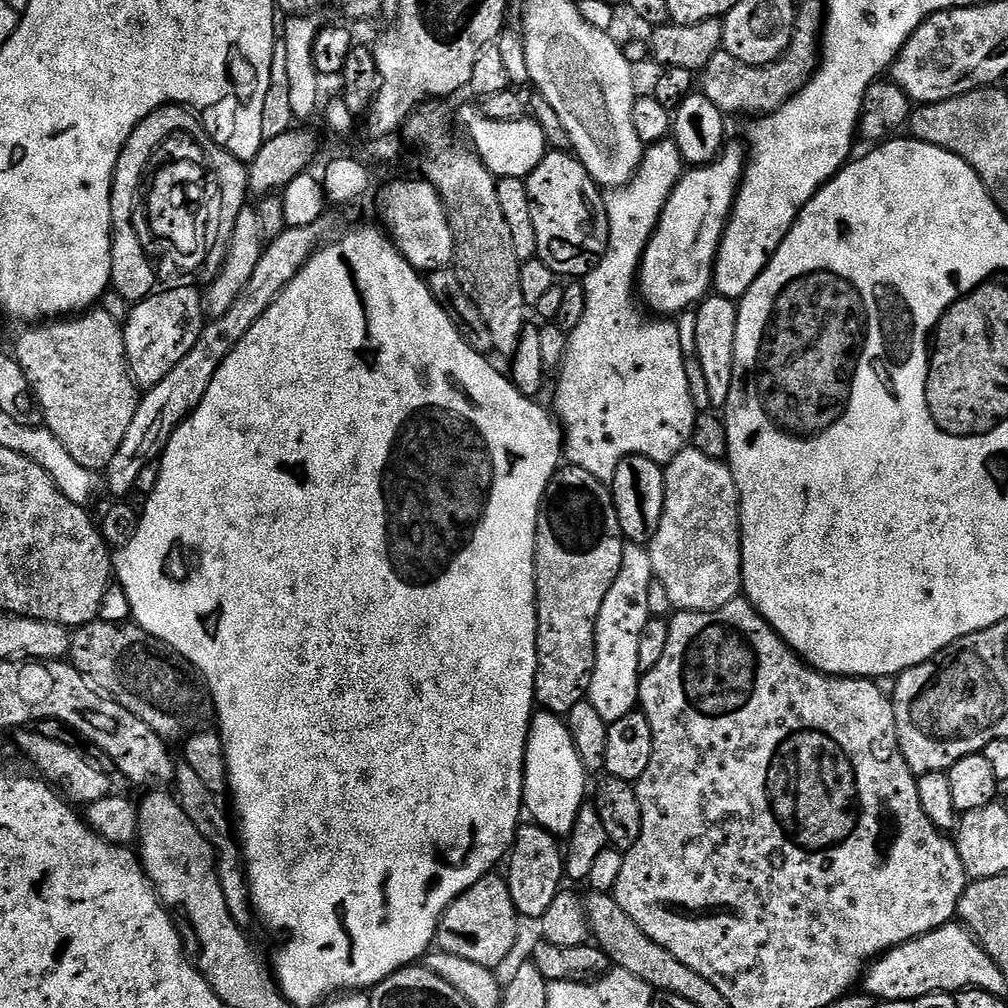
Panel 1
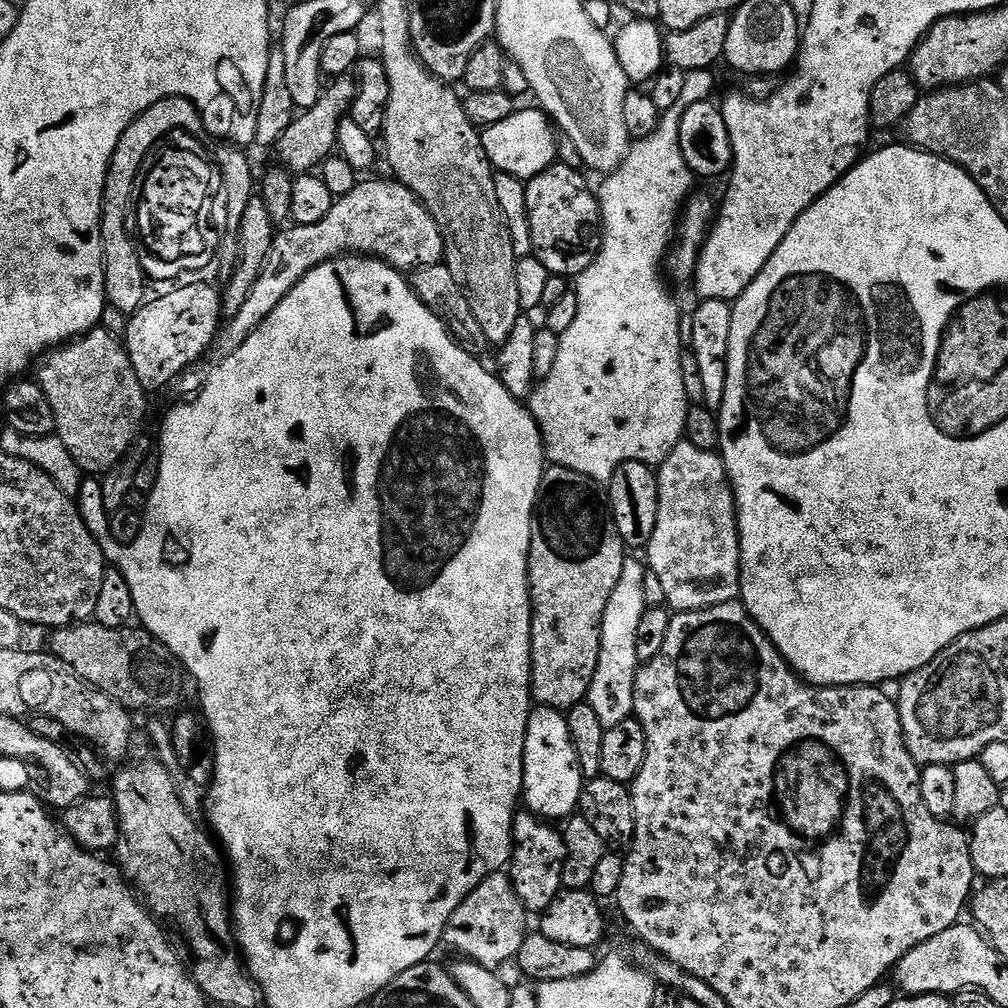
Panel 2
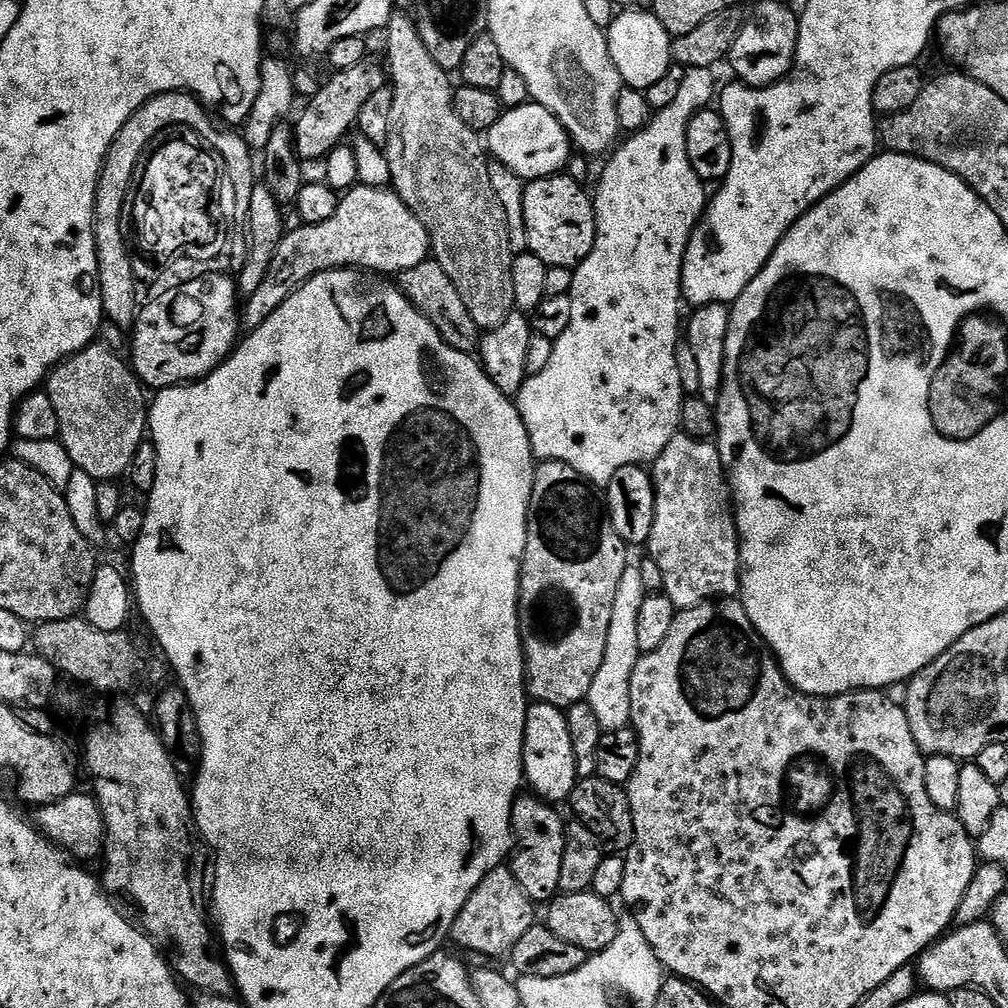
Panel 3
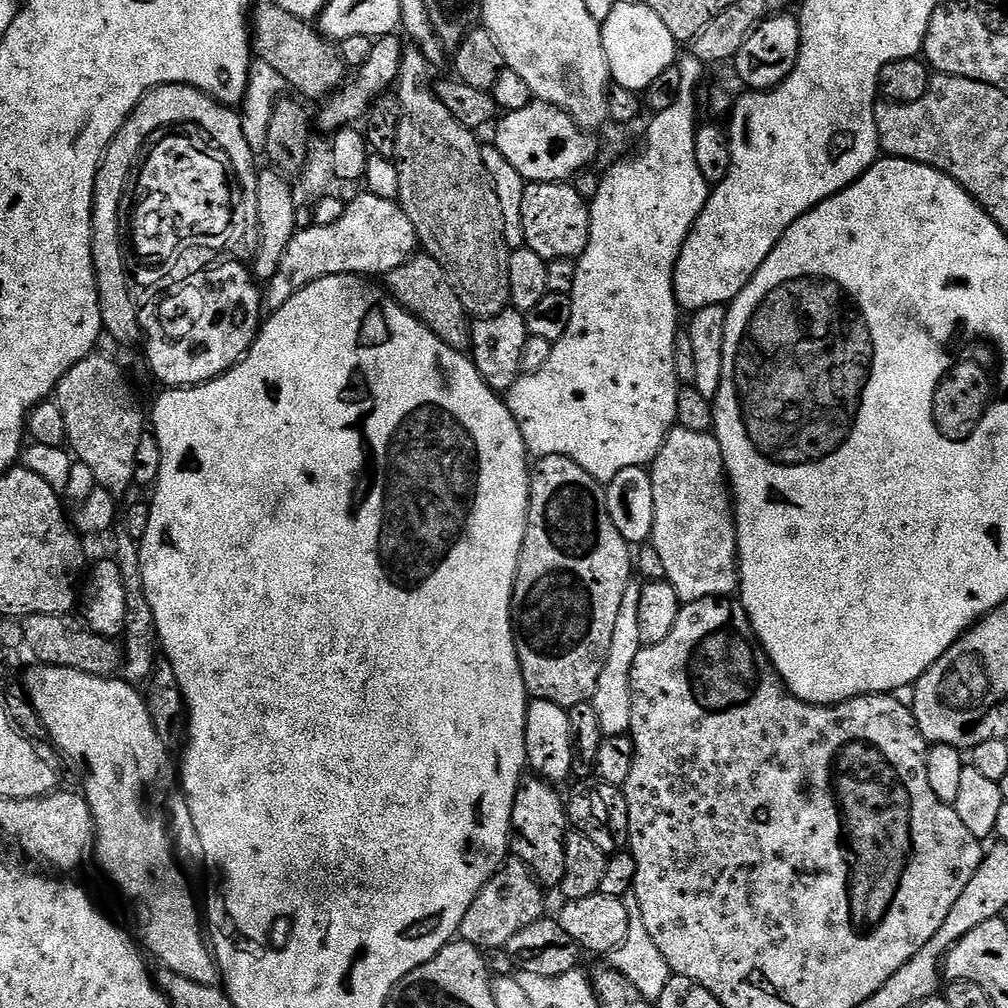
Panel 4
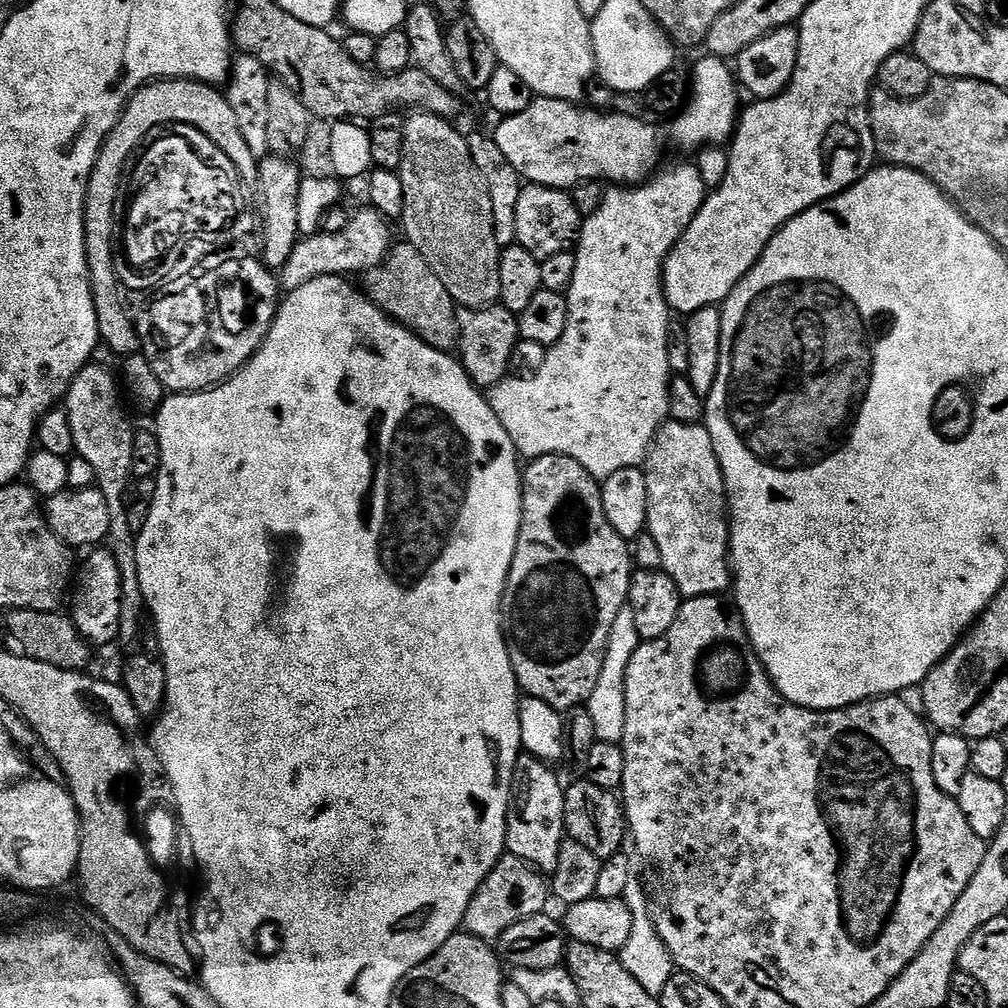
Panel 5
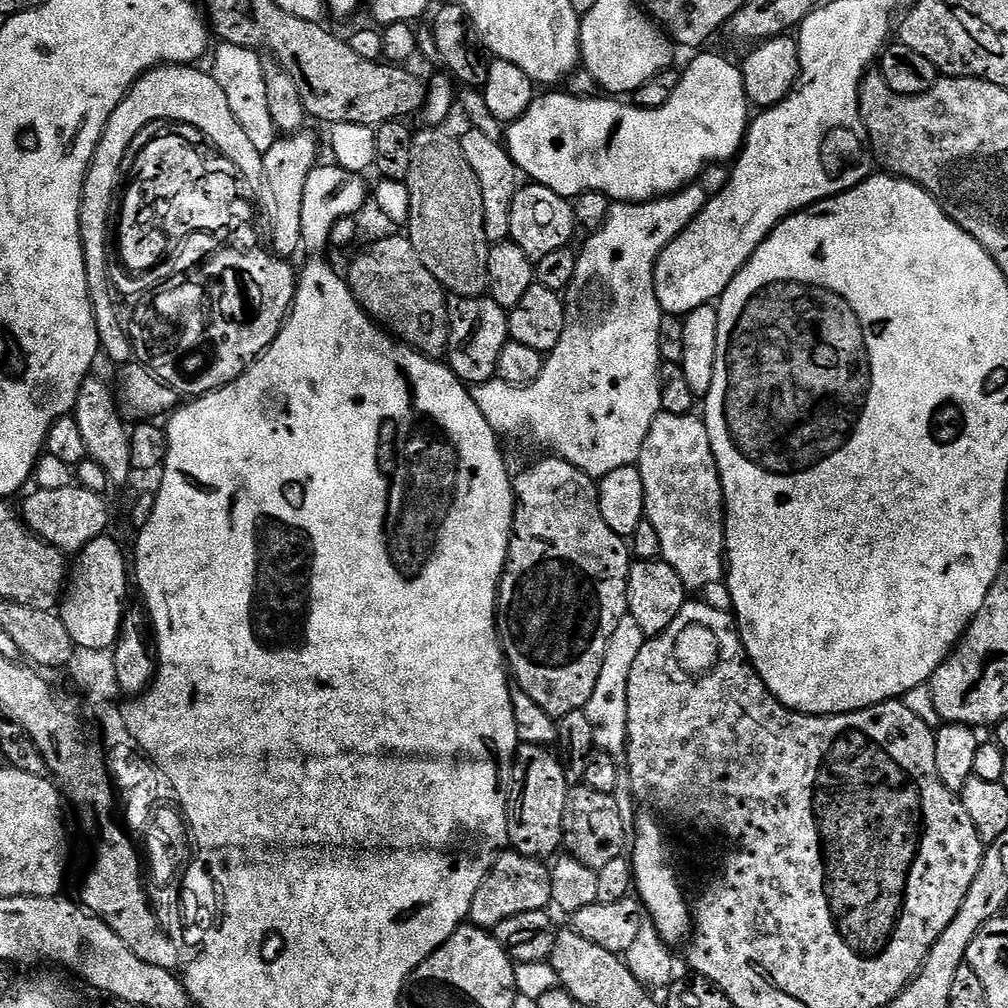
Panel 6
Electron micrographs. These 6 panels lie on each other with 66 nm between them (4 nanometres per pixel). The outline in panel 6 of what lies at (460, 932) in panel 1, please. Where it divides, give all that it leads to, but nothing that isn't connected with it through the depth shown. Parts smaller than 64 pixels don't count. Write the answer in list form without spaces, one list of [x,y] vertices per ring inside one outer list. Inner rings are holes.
[[[505,850],[498,862],[494,862],[482,886],[478,886],[478,894],[474,894],[474,902],[468,911],[468,920],[477,928],[495,930],[498,922],[506,922],[506,918],[514,918],[514,914],[543,912],[551,904],[552,874],[549,865],[521,852]]]

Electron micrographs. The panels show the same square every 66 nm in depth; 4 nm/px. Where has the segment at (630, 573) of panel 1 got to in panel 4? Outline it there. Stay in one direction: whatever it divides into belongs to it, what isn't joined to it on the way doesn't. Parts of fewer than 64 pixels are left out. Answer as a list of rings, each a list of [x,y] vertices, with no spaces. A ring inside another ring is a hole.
[[[629,583],[622,598],[618,620],[614,622],[614,638],[610,638],[610,654],[606,654],[606,666],[602,666],[602,674],[598,674],[598,682],[590,701],[594,706],[594,714],[598,714],[598,726],[602,726],[605,736],[623,736],[630,726],[630,670],[642,647],[638,638],[640,590],[639,583]]]

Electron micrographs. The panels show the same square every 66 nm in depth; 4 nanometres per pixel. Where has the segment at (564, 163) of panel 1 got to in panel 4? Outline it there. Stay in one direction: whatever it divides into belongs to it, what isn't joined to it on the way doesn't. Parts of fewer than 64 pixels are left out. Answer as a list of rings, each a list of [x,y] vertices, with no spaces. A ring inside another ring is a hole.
[[[568,182],[525,183],[522,194],[522,226],[524,227],[524,242],[526,247],[534,250],[543,260],[576,260],[584,253],[590,238],[589,201],[583,200],[578,190]]]

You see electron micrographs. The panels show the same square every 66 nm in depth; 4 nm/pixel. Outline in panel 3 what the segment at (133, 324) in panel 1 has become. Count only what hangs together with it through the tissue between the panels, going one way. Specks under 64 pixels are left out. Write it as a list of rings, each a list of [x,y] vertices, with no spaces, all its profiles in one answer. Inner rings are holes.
[[[212,279],[202,281],[199,286],[189,285],[180,296],[164,296],[160,304],[152,304],[152,308],[144,312],[144,320],[136,320],[130,332],[130,367],[145,389],[175,388],[185,382],[195,382],[223,364],[232,355],[242,332],[242,312],[238,304],[236,308],[236,300],[238,284],[235,279]]]

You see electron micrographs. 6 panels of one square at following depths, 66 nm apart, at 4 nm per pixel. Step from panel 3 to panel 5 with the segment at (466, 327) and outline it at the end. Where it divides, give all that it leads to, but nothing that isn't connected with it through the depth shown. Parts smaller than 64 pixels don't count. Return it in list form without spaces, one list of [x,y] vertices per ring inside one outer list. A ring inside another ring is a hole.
[[[397,243],[388,253],[388,258],[383,260],[377,268],[370,268],[363,273],[362,280],[364,280],[364,284],[362,283],[363,295],[369,296],[390,319],[398,321],[403,328],[408,328],[415,336],[422,338],[422,342],[447,353],[451,353],[457,347],[460,339],[456,321],[458,305],[455,300],[450,298],[450,290],[446,290],[446,286],[442,286],[438,274],[434,274],[434,270],[430,270],[430,262],[426,262],[426,258],[422,258],[422,254],[418,254],[418,250],[414,250],[412,244]]]

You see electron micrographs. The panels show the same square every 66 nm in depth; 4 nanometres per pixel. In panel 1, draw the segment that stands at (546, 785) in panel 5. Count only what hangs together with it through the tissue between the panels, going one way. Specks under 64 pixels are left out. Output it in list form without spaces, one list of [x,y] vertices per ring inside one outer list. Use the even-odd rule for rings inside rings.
[[[535,822],[521,823],[506,857],[507,864],[506,879],[514,898],[517,916],[525,921],[539,921],[540,916],[546,914],[550,902],[554,902],[554,898],[562,890],[563,884],[560,883],[565,883],[566,880],[561,841]]]

